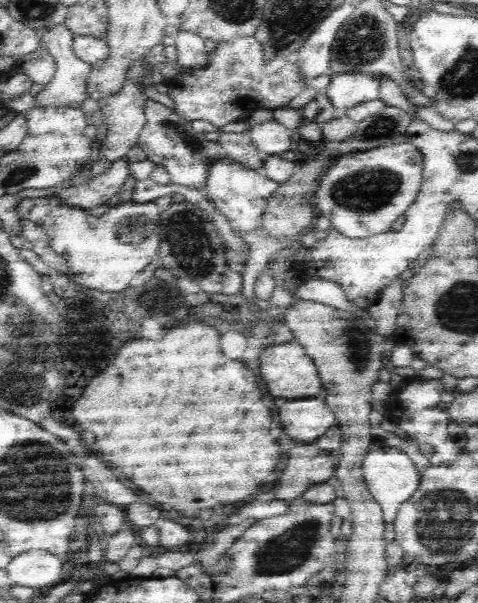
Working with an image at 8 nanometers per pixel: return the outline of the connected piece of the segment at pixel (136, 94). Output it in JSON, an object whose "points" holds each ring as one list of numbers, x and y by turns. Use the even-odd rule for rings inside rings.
{"points":[[137,61,130,66,126,73,126,80,121,91,110,98,97,101,104,117,103,122,107,128,107,136,100,142,100,147,95,151,95,155,90,156,90,159,103,159,103,161,112,163,126,161,129,151,137,146,139,133,145,125,143,101,145,101,146,96,139,84,136,84,136,81,141,81,143,77,145,77,145,70,141,68,141,64]]}

